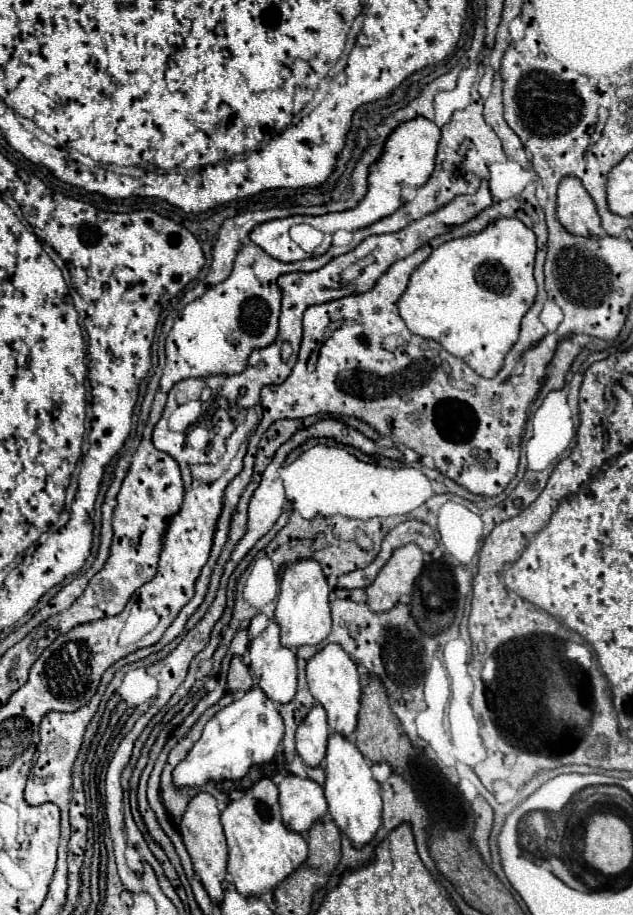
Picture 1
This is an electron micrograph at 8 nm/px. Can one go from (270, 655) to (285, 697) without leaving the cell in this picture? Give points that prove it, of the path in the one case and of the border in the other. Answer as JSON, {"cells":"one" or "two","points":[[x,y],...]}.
{"cells":"one","points":[[280,675]]}

